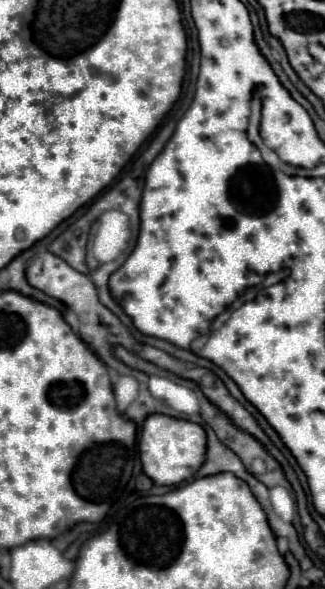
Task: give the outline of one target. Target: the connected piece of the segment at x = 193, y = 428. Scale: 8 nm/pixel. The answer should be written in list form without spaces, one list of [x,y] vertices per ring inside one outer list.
[[[149,415],[143,423],[143,433],[139,439],[139,457],[143,473],[157,485],[179,485],[195,475],[195,471],[205,461],[207,435],[191,421],[173,419],[167,415]]]

